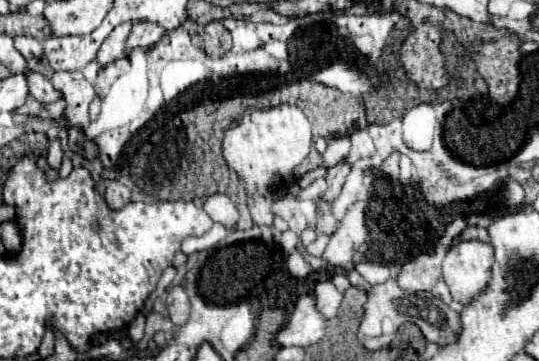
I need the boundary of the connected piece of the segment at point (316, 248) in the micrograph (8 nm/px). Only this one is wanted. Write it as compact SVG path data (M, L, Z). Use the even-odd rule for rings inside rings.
M319 234L314 242L306 247L311 255L321 256L328 244L329 236L325 234Z

